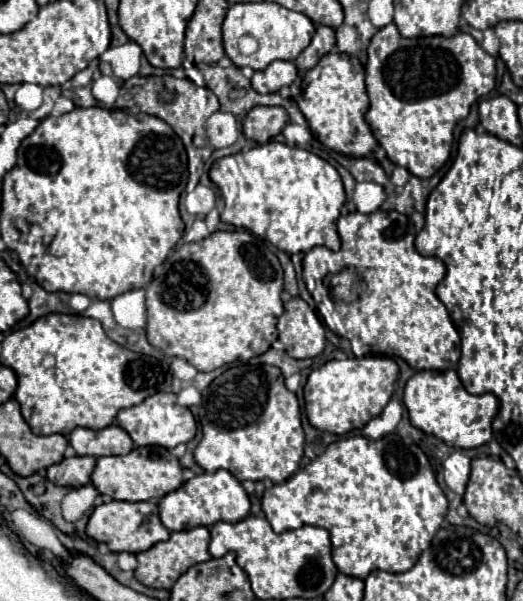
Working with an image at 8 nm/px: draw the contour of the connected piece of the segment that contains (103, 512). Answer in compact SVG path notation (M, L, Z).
M111 500L101 506L97 506L87 522L87 536L95 542L109 544L111 552L131 552L139 554L149 550L153 544L163 542L169 538L169 530L159 520L159 508L155 500L147 502L123 502L123 500Z

